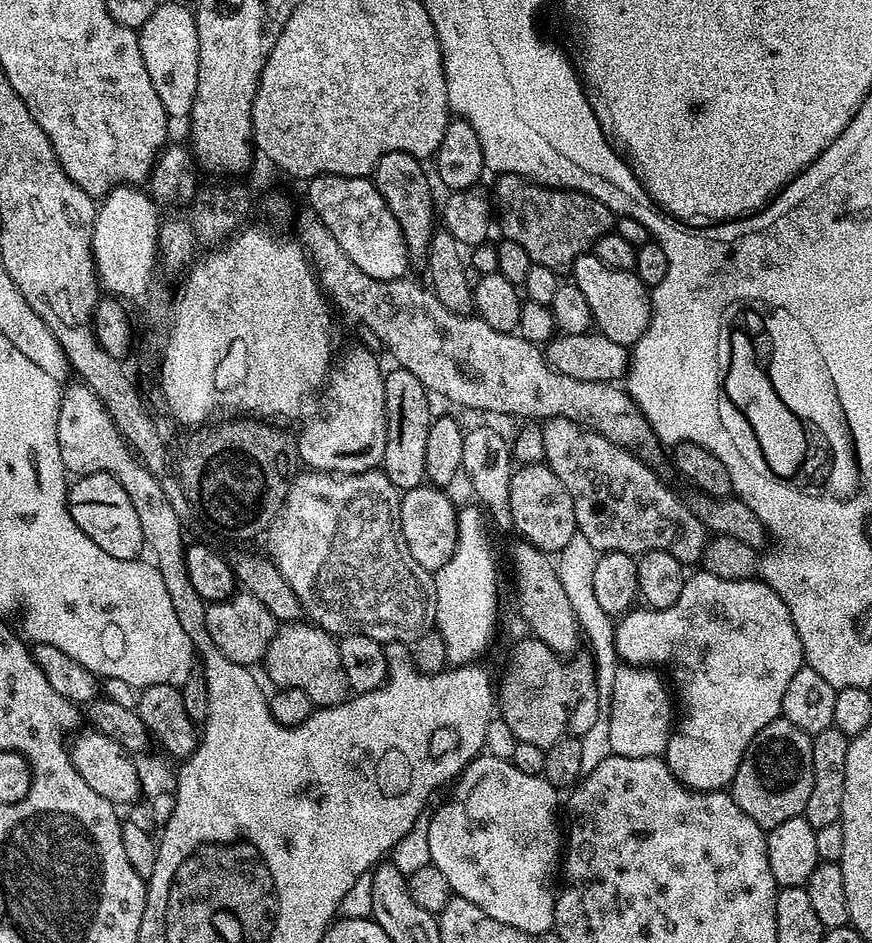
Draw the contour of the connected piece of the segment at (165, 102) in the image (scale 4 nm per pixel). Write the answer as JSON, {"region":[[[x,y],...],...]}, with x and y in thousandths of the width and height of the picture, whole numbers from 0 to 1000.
{"region":[[[180,3],[177,15],[167,19],[158,37],[167,78],[172,78],[172,87],[177,87],[190,121],[195,125],[219,124],[227,95],[227,28],[221,10],[211,4]]]}

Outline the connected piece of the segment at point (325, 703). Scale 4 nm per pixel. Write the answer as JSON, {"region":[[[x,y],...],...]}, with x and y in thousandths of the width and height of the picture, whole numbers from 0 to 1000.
{"region":[[[357,660],[327,661],[325,664],[318,665],[317,674],[310,681],[303,695],[300,708],[307,712],[307,717],[313,721],[317,730],[336,730],[349,733],[364,752],[382,751],[400,741],[401,731],[397,710],[392,710],[392,694],[386,676],[372,666],[364,666]]]}

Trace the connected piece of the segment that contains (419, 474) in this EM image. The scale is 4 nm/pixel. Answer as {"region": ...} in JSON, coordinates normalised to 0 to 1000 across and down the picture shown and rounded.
{"region":[[[458,388],[451,389],[451,394],[447,393],[440,400],[440,421],[443,422],[443,431],[445,432],[445,459],[443,460],[443,477],[440,478],[440,487],[438,489],[438,499],[443,503],[443,507],[447,507],[447,511],[452,516],[458,517],[460,520],[467,520],[470,517],[479,517],[483,516],[487,512],[489,506],[486,504],[486,499],[489,498],[489,463],[493,460],[493,452],[495,451],[495,446],[498,444],[498,436],[495,437],[495,433],[491,429],[491,423],[493,423],[493,417],[490,411],[486,410],[484,405],[479,405],[479,401],[475,401],[475,397],[470,397],[470,392],[466,392],[464,390],[460,390]]]}

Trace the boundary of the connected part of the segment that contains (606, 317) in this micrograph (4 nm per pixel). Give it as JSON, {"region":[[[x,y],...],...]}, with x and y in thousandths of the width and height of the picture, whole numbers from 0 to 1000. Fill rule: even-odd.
{"region":[[[678,269],[664,271],[654,285],[655,300],[667,308],[672,320],[677,323],[677,333],[682,351],[688,352],[700,363],[709,363],[717,367],[727,367],[743,349],[748,340],[748,320],[745,306],[729,293],[728,287],[714,288],[700,286],[686,278]]]}

